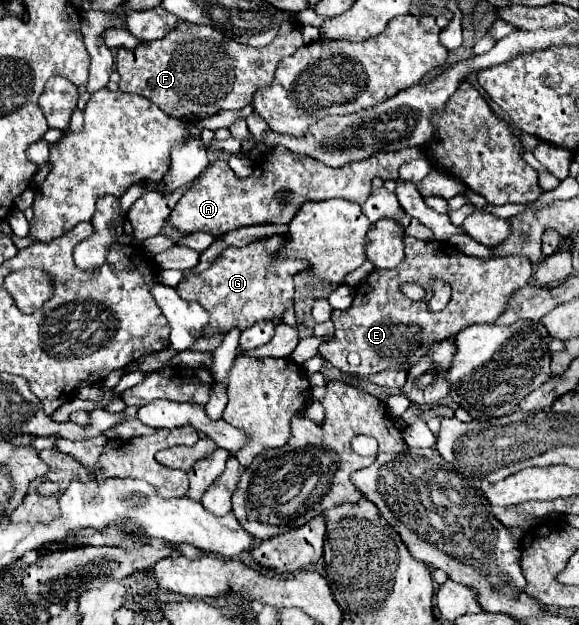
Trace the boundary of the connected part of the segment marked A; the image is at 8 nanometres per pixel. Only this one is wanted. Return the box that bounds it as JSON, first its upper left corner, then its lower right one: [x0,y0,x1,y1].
[169,147,425,237]

